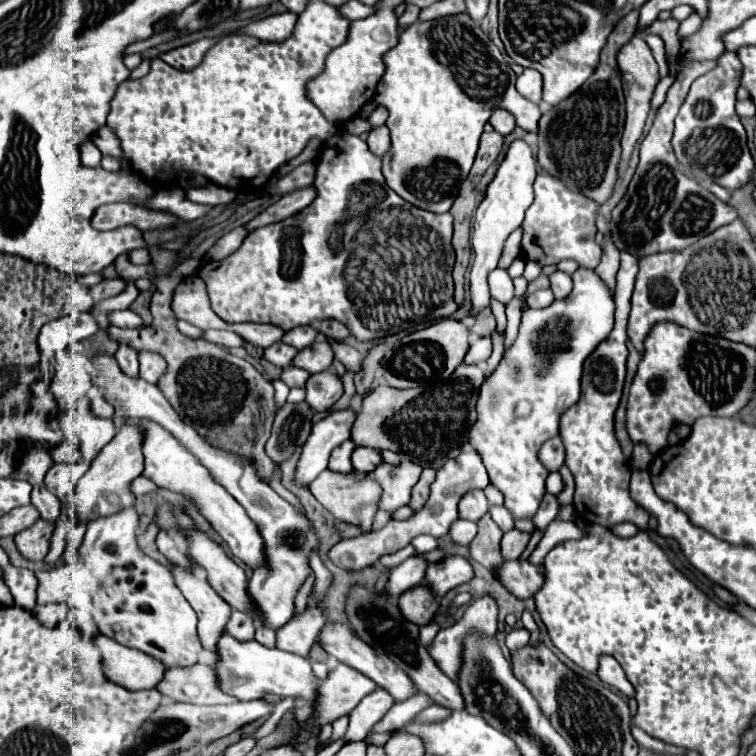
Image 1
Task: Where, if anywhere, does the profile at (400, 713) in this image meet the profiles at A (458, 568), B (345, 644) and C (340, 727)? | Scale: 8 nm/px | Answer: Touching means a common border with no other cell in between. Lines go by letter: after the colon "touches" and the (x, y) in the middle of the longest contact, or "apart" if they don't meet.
A: apart
B: touches (406, 699)
C: apart

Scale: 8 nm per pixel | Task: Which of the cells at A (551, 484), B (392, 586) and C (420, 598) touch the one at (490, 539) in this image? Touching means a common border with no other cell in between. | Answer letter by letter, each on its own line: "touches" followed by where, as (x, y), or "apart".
A: apart
B: apart
C: apart

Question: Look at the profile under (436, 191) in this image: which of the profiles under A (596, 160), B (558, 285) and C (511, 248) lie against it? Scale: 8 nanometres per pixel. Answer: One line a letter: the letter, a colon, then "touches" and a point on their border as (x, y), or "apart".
A: touches (538, 121)
B: apart
C: apart

